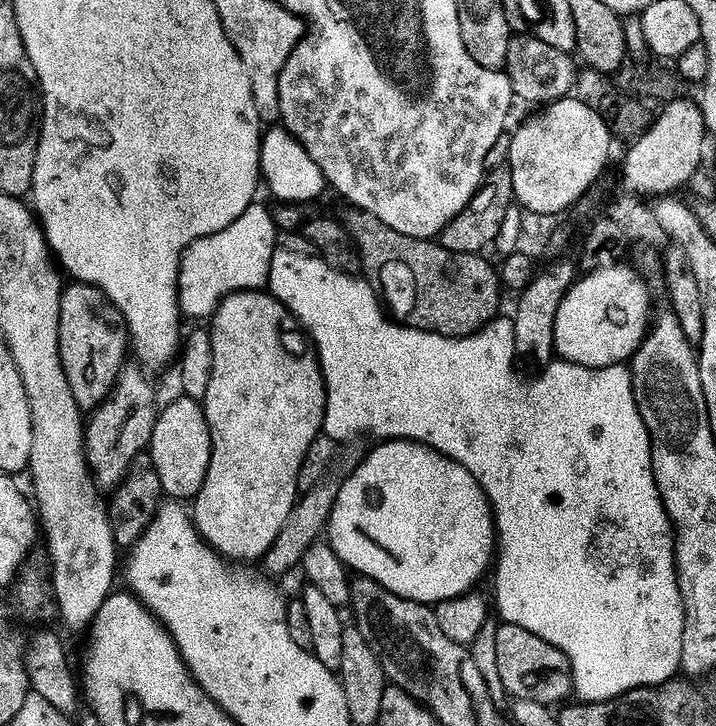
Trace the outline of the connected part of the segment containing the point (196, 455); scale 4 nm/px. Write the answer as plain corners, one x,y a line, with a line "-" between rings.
183,394
177,397
177,400
170,401
165,408
163,405
157,411
154,430
146,450
152,456
154,470
158,470
161,493
173,501
188,502
196,497
206,478
212,443
203,403

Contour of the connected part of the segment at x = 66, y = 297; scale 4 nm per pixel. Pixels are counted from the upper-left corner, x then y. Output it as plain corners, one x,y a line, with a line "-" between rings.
68,282
63,285
58,306
58,354
70,384
70,394
81,410
97,408
116,385
116,375
126,363
130,341
123,314
89,284

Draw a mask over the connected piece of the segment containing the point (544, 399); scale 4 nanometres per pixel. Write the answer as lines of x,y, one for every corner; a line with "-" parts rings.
254,202
249,208
242,210
242,214
238,214
238,218
230,222
230,226
222,226
222,230
214,230
214,234
206,234
190,242
190,246
186,246
180,259
180,269
176,279
180,311
185,317
211,317
220,305
220,300
226,298
231,292
260,290
265,287
264,283
267,280
267,291
291,312
293,321
299,327
301,324
308,331
307,339
310,344
312,339
311,347
314,349
316,359
320,361
320,373
324,375
326,392
323,435
337,442
355,437
352,436
355,432
377,436
375,439
380,442
414,440
417,444
424,444
427,448
441,452
443,456
449,456
454,462
466,466
470,474
474,474
492,508
492,519
498,537
498,559
494,564
494,569
496,568
495,611
496,608
500,611
499,619
503,623
522,626
530,630
530,634
538,634
538,638
550,642
564,654
570,669
571,691
573,693
576,691
581,701
595,702
619,698
631,688
651,685
654,678
665,675
663,672
668,660
664,656
676,658
680,655
684,633
684,599
680,596
680,585
676,583
676,549
672,523
668,521
668,515
664,509
664,503
660,501
658,486
654,482
652,473
652,443
634,398
632,373
624,364
611,364
605,368
587,368
581,364
572,364
569,360
554,358
539,369
540,376
534,377
533,380
520,380
519,374
512,369
512,360
514,364
517,354
514,350
511,319
490,320
483,328
471,332
469,336
439,336
417,328
406,328
386,315
377,293
373,292
367,280
356,274
340,272
315,254
310,256
294,254
294,250
278,247
277,228
271,220
269,209
265,205
260,205
260,202

